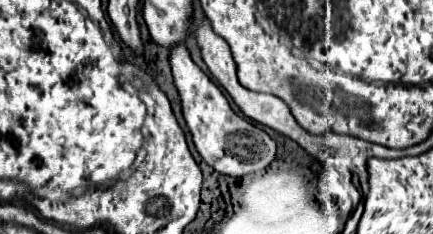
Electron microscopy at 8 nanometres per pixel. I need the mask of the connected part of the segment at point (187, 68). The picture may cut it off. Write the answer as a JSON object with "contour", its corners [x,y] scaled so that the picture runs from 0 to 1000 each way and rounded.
{"contour":[[[406,188],[393,205],[393,282],[402,368],[416,402],[420,496],[443,573],[443,607],[467,684],[508,744],[564,752],[614,718],[637,667],[637,607],[587,521],[545,487],[513,385],[443,265],[430,197]]]}

